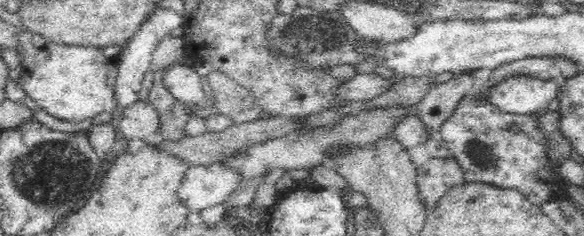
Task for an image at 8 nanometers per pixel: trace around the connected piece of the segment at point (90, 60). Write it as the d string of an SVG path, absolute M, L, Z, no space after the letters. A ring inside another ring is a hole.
M27 30L20 34L19 42L22 71L18 84L51 117L78 123L93 119L101 112L116 112L117 55L107 57L103 54L103 47L99 46L54 43Z

